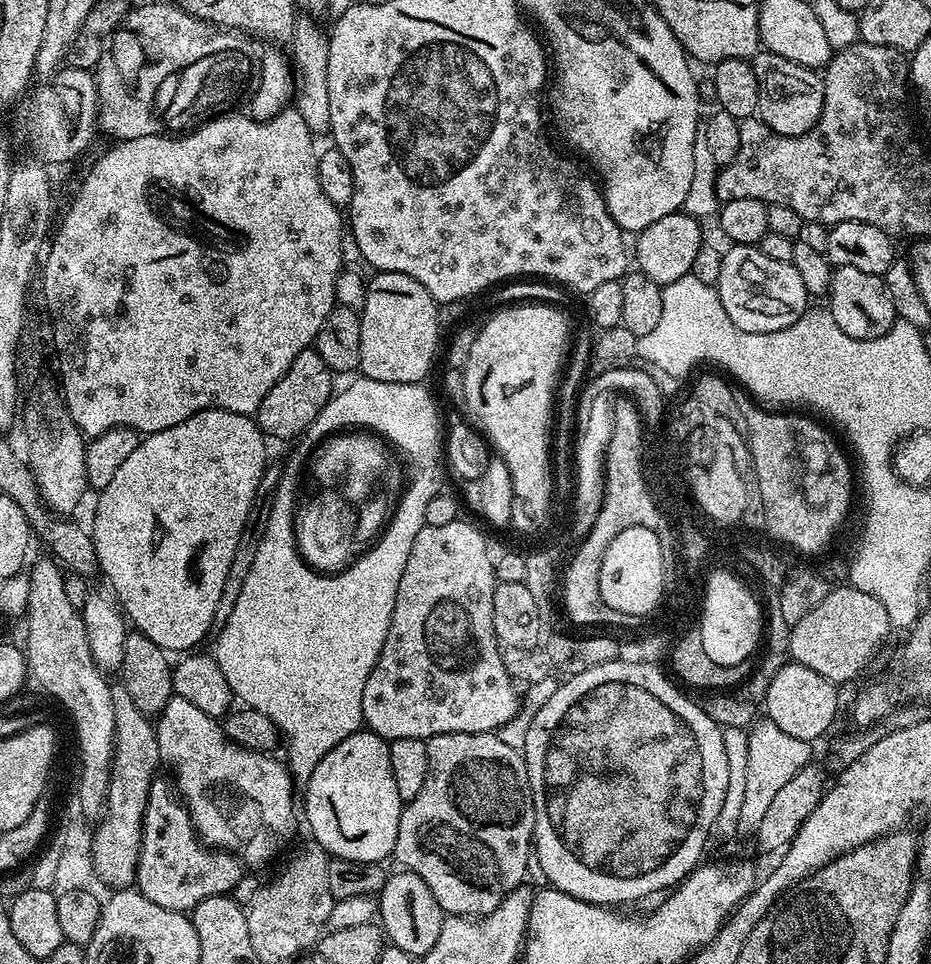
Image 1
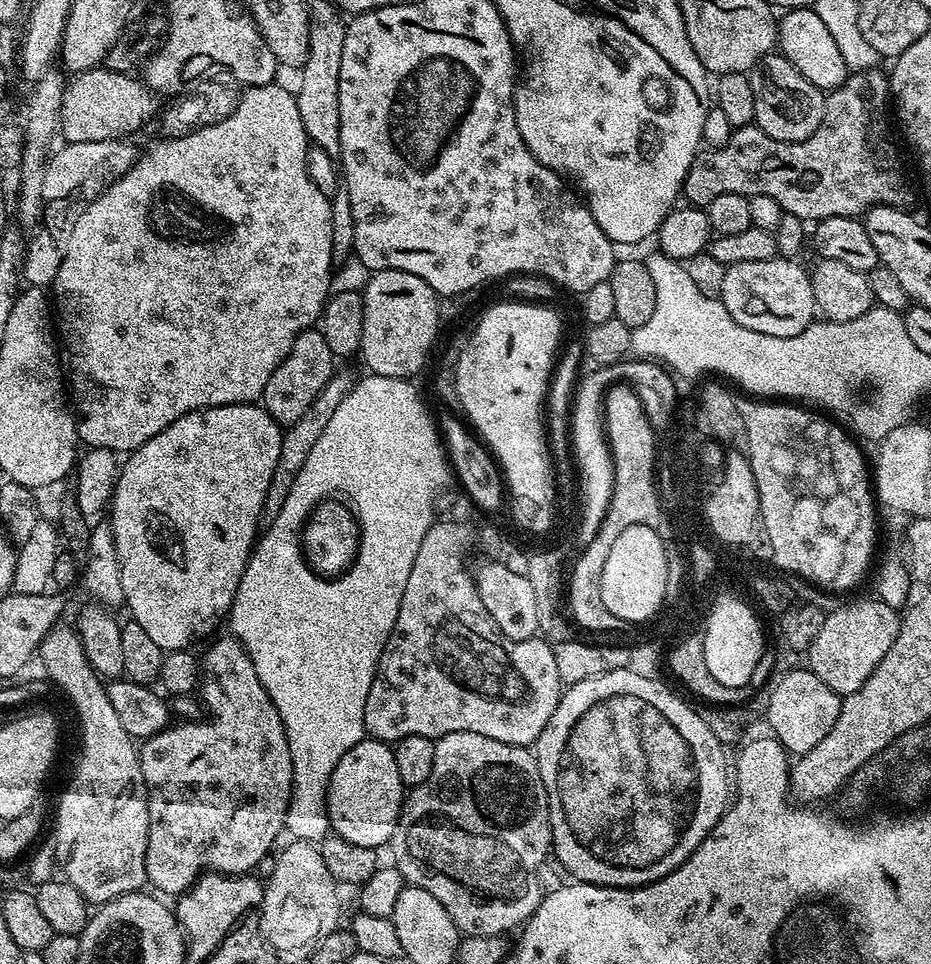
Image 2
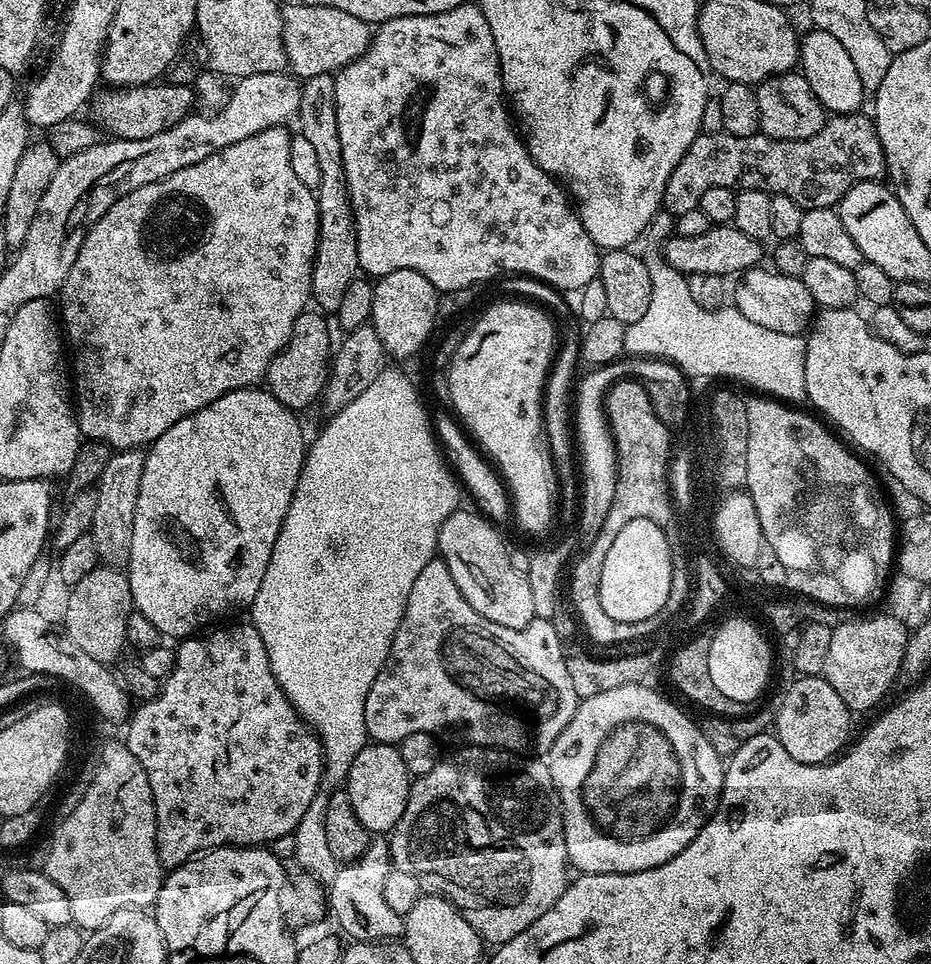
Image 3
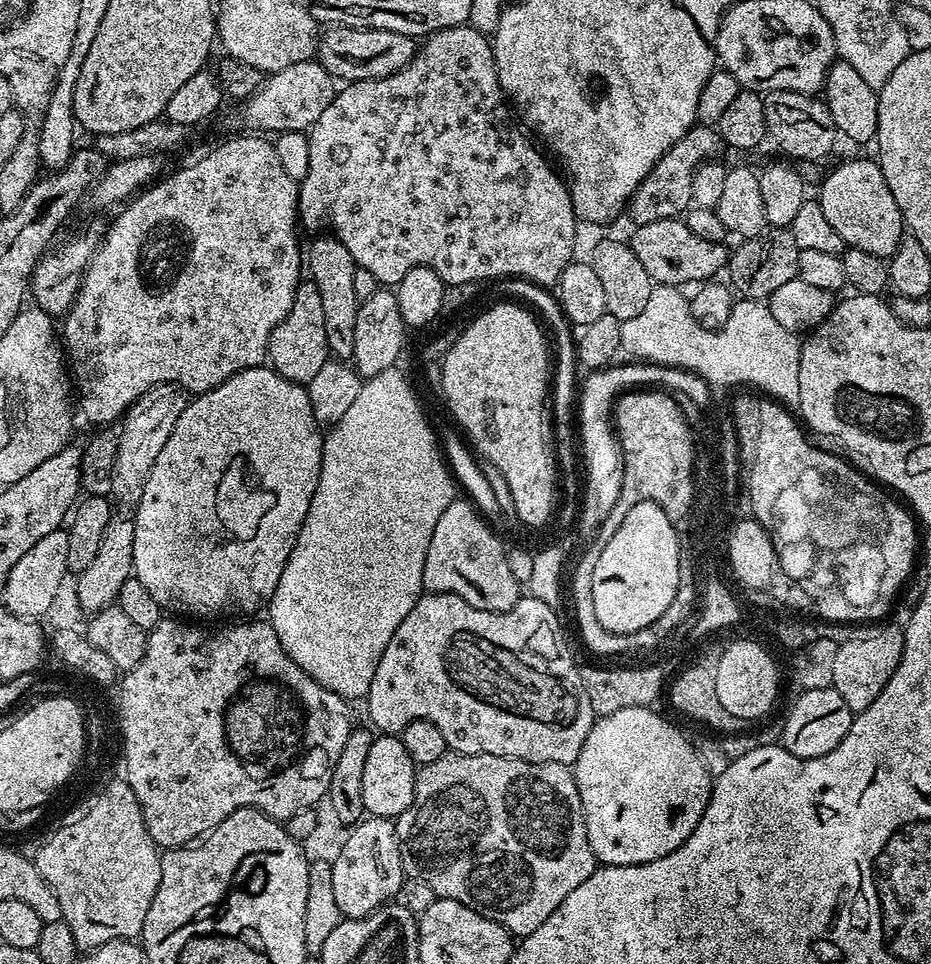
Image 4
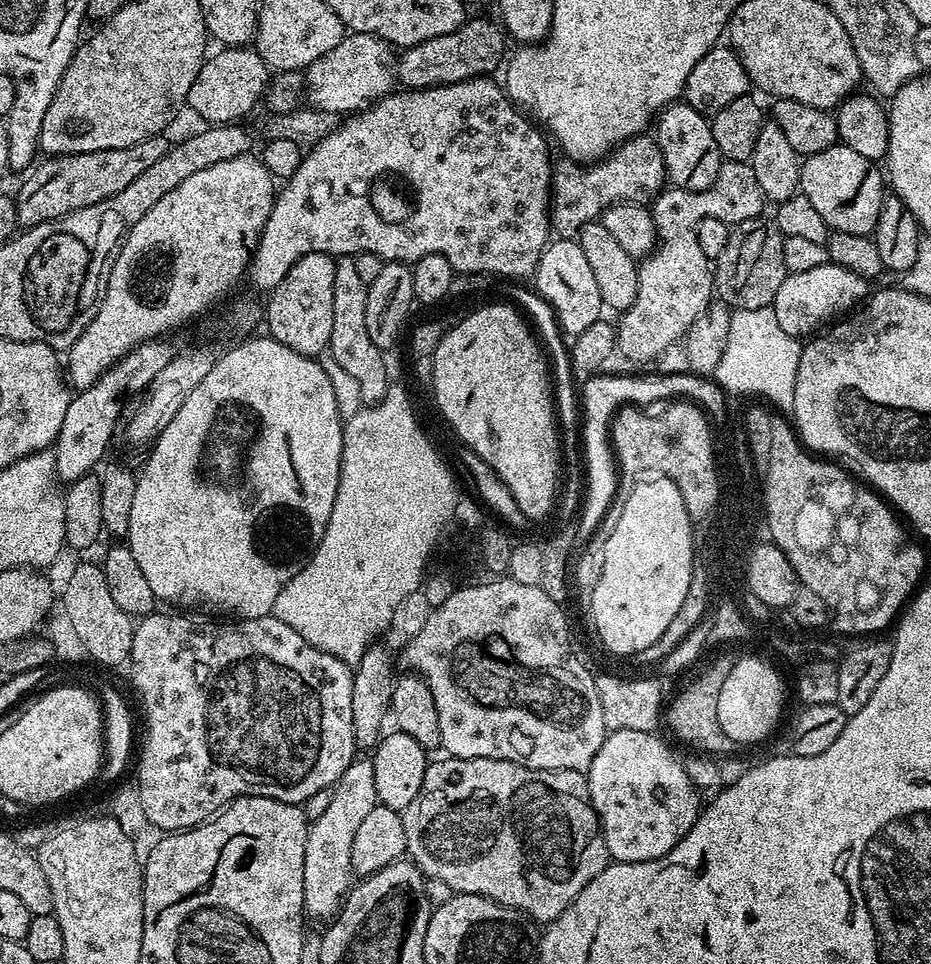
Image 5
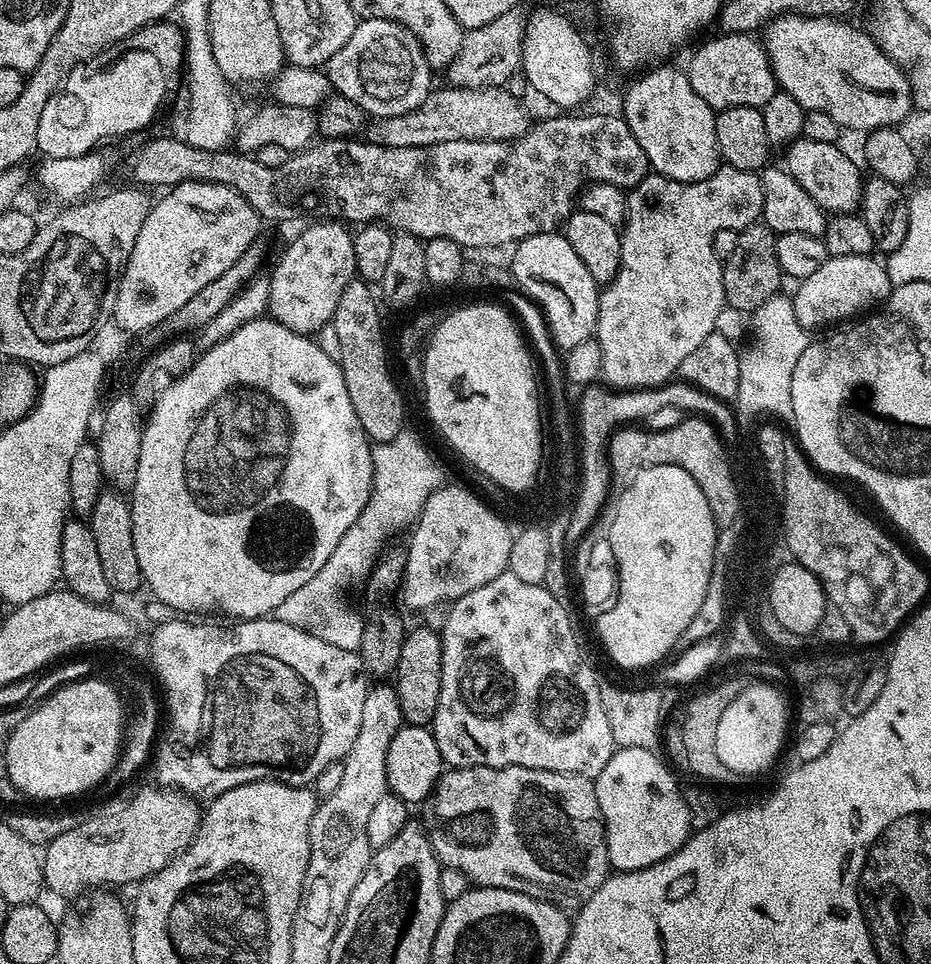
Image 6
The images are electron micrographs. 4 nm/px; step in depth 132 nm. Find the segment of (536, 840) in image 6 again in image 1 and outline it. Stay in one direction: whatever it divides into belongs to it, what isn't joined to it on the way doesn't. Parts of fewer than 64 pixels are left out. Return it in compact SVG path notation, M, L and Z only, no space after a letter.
M451 732L450 734L438 734L427 739L430 750L430 774L426 774L426 783L422 785L422 794L418 798L407 801L400 813L400 825L398 826L398 838L396 839L395 859L400 859L405 869L418 874L426 886L430 886L430 894L438 902L438 906L445 914L466 916L469 914L484 914L496 907L505 895L504 879L508 876L509 889L519 888L525 883L524 875L528 872L528 860L530 864L530 845L534 840L536 830L536 807L532 797L532 787L528 777L528 767L523 755L502 742L497 734L490 732Z

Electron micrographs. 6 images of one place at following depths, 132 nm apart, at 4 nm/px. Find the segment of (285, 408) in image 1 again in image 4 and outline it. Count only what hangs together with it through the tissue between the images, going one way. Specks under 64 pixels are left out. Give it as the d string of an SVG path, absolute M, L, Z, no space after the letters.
M302 282L296 287L296 297L282 322L274 326L268 339L267 363L282 378L307 386L318 370L330 360L326 342L326 317L322 311L322 298L318 298L318 286Z

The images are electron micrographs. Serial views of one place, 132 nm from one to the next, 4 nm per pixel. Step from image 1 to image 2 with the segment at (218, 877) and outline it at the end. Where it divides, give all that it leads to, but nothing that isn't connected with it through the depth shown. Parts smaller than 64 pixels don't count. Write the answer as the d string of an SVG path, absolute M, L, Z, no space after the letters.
M225 634L221 640L214 641L212 649L202 656L202 668L206 673L202 680L204 700L206 703L212 704L216 713L209 720L196 720L193 724L173 723L171 726L163 728L161 732L147 737L138 748L142 778L148 791L148 837L146 838L146 866L144 867L148 875L147 883L153 884L157 888L157 890L155 889L157 893L165 892L165 894L160 894L165 897L172 896L171 898L183 896L205 874L243 876L251 873L256 864L262 862L271 853L268 851L271 850L276 835L285 831L286 814L292 801L292 759L290 758L290 746L286 742L286 730L282 726L282 718L278 714L270 694L266 694L266 690L254 670L254 662L250 662L246 649L241 646L235 636Z

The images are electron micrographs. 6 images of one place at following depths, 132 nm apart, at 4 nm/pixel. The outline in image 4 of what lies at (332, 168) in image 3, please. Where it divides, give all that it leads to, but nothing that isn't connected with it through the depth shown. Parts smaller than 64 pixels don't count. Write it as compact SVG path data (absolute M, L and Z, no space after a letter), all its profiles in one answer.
M320 234L306 248L306 272L310 282L318 286L318 298L322 298L322 311L326 317L326 342L328 351L341 361L351 361L354 354L354 322L358 318L360 301L354 298L354 270L356 263L350 258L350 250L334 234Z

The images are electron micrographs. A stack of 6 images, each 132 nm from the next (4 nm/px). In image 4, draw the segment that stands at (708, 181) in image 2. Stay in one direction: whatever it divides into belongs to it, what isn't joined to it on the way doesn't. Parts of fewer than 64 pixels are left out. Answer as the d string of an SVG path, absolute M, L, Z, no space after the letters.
M697 123L685 136L678 138L674 146L670 146L658 158L658 162L646 174L646 178L638 185L636 192L626 205L626 216L633 220L633 225L649 224L655 220L675 220L683 217L692 204L692 183L694 174L701 164L715 161L726 145L720 139L715 127Z

